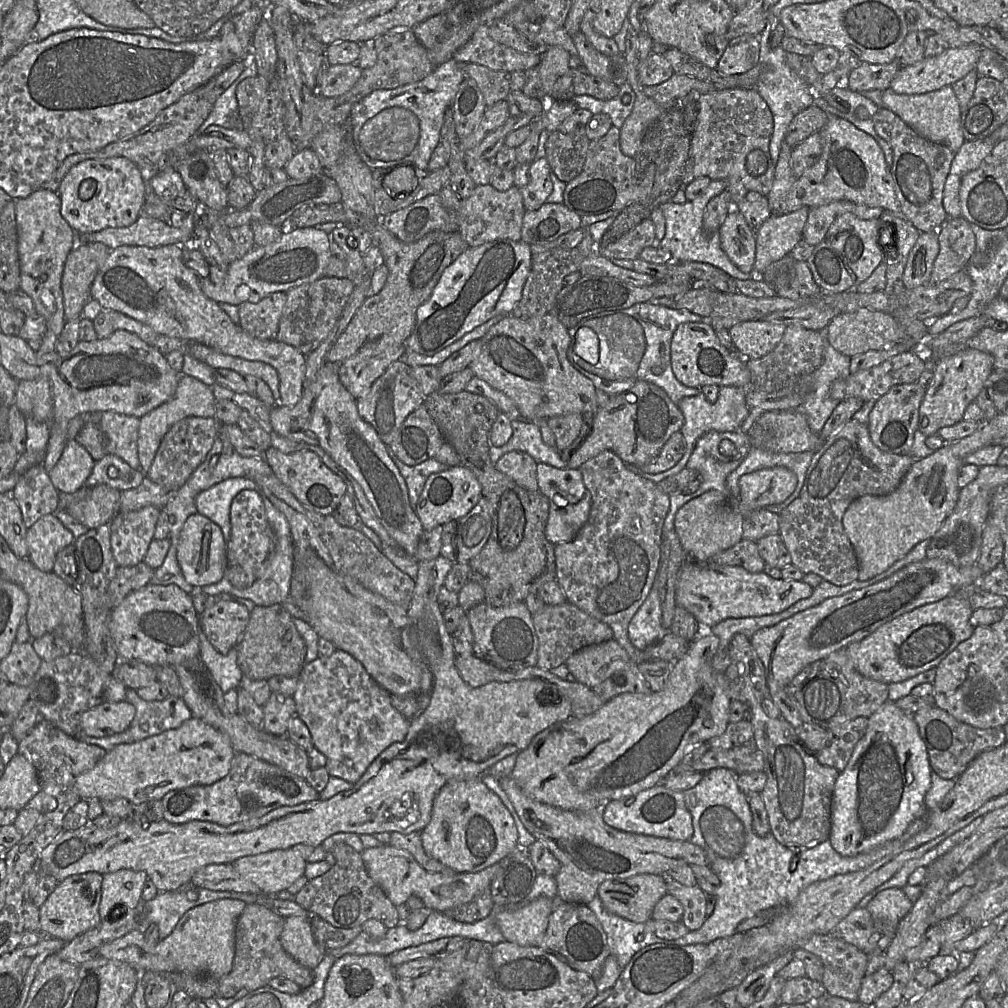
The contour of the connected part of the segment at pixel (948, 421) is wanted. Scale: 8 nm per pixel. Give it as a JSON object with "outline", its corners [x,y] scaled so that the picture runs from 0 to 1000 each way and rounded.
{"outline":[[[963,345],[928,357],[930,360],[927,373],[912,406],[911,427],[920,434],[930,432],[934,425],[945,423],[955,417],[958,405],[968,397],[986,367],[984,352]]]}

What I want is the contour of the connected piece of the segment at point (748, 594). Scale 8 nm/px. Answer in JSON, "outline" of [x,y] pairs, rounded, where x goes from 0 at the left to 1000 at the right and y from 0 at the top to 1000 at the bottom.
{"outline":[[[681,556],[674,564],[670,595],[696,620],[704,624],[722,613],[750,612],[773,608],[806,590],[808,583],[797,575],[769,574],[759,567],[745,568],[734,562]]]}

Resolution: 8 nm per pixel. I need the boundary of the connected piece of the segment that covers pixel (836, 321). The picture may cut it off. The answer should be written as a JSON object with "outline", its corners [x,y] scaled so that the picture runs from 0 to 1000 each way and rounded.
{"outline":[[[858,305],[828,313],[818,326],[821,339],[831,349],[842,354],[862,347],[875,346],[898,336],[898,328],[883,312]]]}

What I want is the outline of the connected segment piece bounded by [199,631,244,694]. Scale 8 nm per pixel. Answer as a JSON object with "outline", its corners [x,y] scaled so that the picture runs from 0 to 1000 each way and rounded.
{"outline":[[[200,626],[197,640],[197,650],[221,688],[238,682],[242,669],[235,658],[235,643],[231,642],[225,649],[219,649],[210,641]]]}

